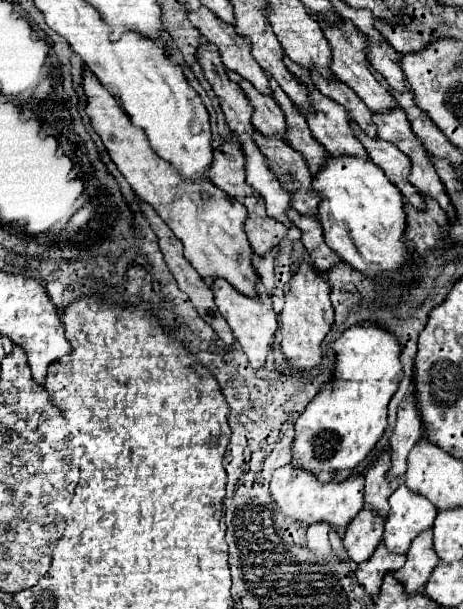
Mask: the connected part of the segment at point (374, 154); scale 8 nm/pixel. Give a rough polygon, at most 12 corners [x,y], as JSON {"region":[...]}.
{"region":[[351,121],[371,161],[415,209],[423,195],[409,183],[409,159],[393,143],[369,139]]}

